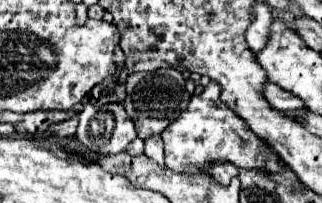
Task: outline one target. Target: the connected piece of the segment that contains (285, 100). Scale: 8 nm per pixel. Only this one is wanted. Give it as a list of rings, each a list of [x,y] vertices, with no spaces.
[[[264,83],[264,99],[272,109],[278,111],[296,111],[296,115],[300,115],[300,111],[306,111],[304,103],[300,103],[296,95],[288,95],[288,91],[276,87],[274,83]]]

